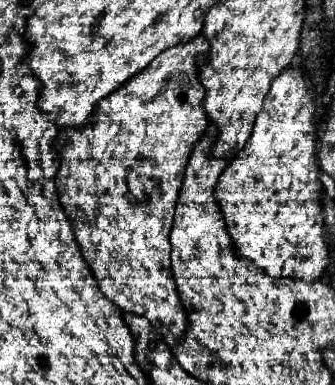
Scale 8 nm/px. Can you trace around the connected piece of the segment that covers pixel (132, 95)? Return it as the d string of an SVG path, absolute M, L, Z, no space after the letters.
M197 37L191 39L185 47L173 47L163 51L159 57L155 57L155 61L143 69L141 73L137 73L135 77L131 77L119 91L115 91L113 95L109 95L109 103L97 103L95 111L93 111L93 121L89 121L89 125L85 125L85 129L59 129L57 137L55 137L55 151L61 157L61 167L57 171L55 177L55 185L57 185L57 195L59 195L59 203L63 205L63 211L67 215L67 219L73 225L73 233L75 233L75 241L79 243L81 255L87 261L93 277L99 283L99 289L103 291L103 295L107 299L111 299L115 305L119 305L121 311L125 313L133 313L139 317L145 317L153 329L163 337L163 341L173 347L175 343L181 341L185 329L187 329L187 313L179 301L179 293L175 289L175 281L173 281L173 273L171 273L171 243L169 243L169 231L171 231L171 221L173 221L173 213L175 213L175 203L179 197L179 189L183 183L183 171L189 159L189 153L193 151L195 143L201 139L201 135L205 133L209 121L207 121L207 113L203 107L203 97L205 97L205 87L199 83L197 77L197 57L201 57L201 53L205 53L205 49L209 47L209 43L205 41L205 37Z

